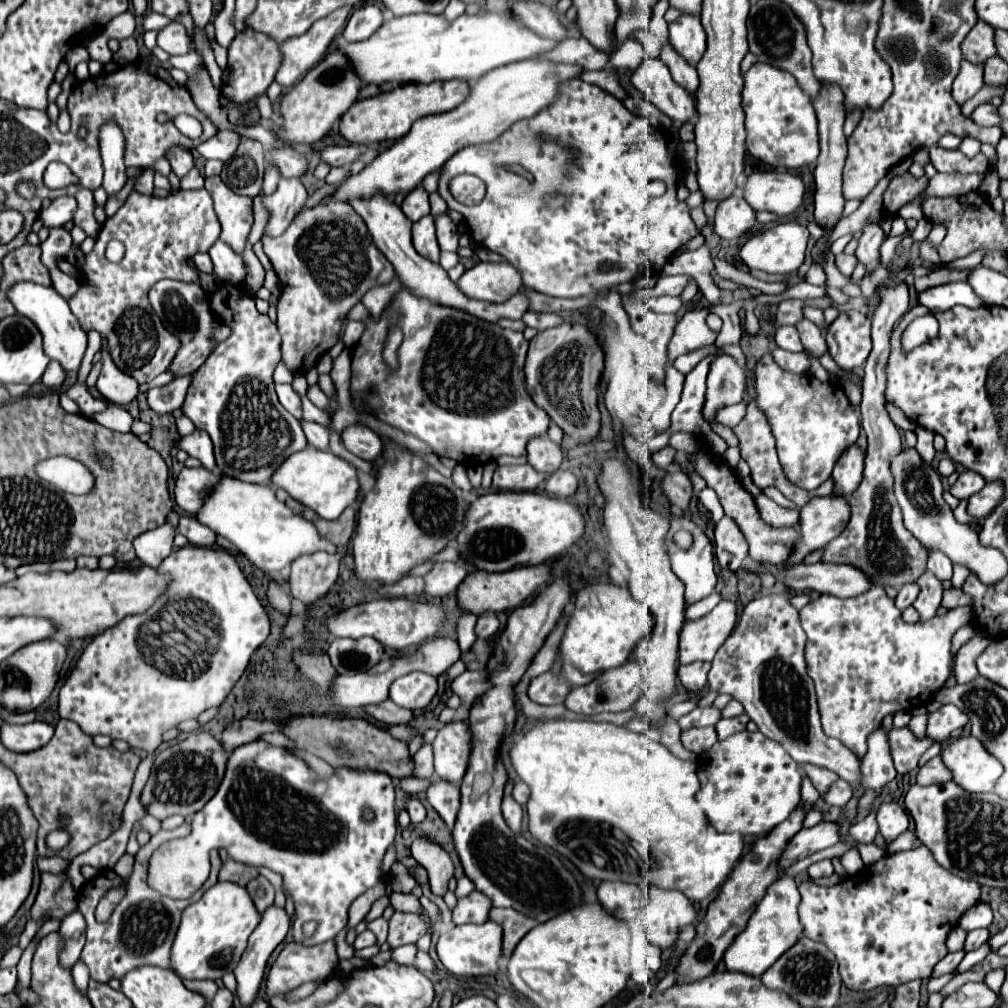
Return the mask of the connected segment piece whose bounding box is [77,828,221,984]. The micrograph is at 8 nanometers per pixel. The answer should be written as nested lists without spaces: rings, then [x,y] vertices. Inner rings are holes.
[[[177,828],[171,832],[159,830],[155,836],[151,836],[151,840],[137,852],[135,866],[133,866],[133,872],[129,878],[119,878],[113,870],[103,870],[97,874],[99,878],[93,878],[81,886],[81,892],[77,894],[77,910],[83,914],[83,918],[87,922],[87,944],[81,952],[81,960],[87,964],[91,980],[107,984],[112,978],[121,979],[129,970],[139,968],[139,966],[147,966],[147,964],[161,966],[161,968],[169,966],[169,950],[171,950],[175,932],[179,928],[181,908],[187,908],[189,904],[197,902],[203,896],[203,892],[217,882],[217,874],[221,868],[219,852],[213,850],[211,852],[211,876],[189,900],[173,900],[173,898],[167,898],[167,896],[159,894],[157,890],[153,890],[147,882],[147,868],[149,868],[151,852],[155,852],[163,842],[173,840],[177,836],[183,836],[183,828]],[[117,886],[125,886],[125,896],[115,906],[111,918],[105,924],[99,924],[95,920],[95,906],[109,890],[117,888]]]

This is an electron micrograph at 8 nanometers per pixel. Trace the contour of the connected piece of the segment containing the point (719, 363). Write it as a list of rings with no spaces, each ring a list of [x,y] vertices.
[[[717,354],[711,362],[707,376],[707,398],[703,406],[703,418],[715,422],[715,410],[719,406],[739,404],[745,390],[745,372],[737,360],[729,354]]]

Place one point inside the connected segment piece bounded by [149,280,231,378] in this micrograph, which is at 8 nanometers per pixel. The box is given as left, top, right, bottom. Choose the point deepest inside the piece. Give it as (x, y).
(184, 306)

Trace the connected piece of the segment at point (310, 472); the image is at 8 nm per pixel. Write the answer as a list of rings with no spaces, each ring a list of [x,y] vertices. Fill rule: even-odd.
[[[301,450],[291,454],[291,458],[287,458],[287,462],[283,462],[283,466],[275,472],[271,482],[287,490],[291,498],[315,510],[325,520],[339,518],[343,510],[353,506],[359,496],[359,478],[355,466],[335,456],[333,452],[321,452],[321,450]]]

